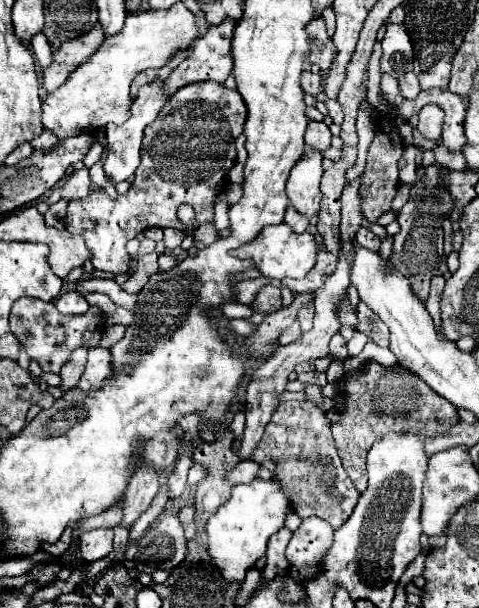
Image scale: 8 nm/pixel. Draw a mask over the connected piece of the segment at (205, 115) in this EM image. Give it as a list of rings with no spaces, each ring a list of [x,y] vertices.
[[[218,82],[190,84],[170,96],[158,118],[144,130],[142,162],[128,194],[110,200],[106,192],[92,192],[82,202],[68,204],[66,230],[86,240],[94,268],[108,274],[128,272],[126,242],[150,226],[172,226],[186,232],[176,214],[182,204],[194,208],[194,226],[214,224],[214,202],[226,188],[226,176],[236,160],[234,140],[242,134],[244,122],[242,96]]]

